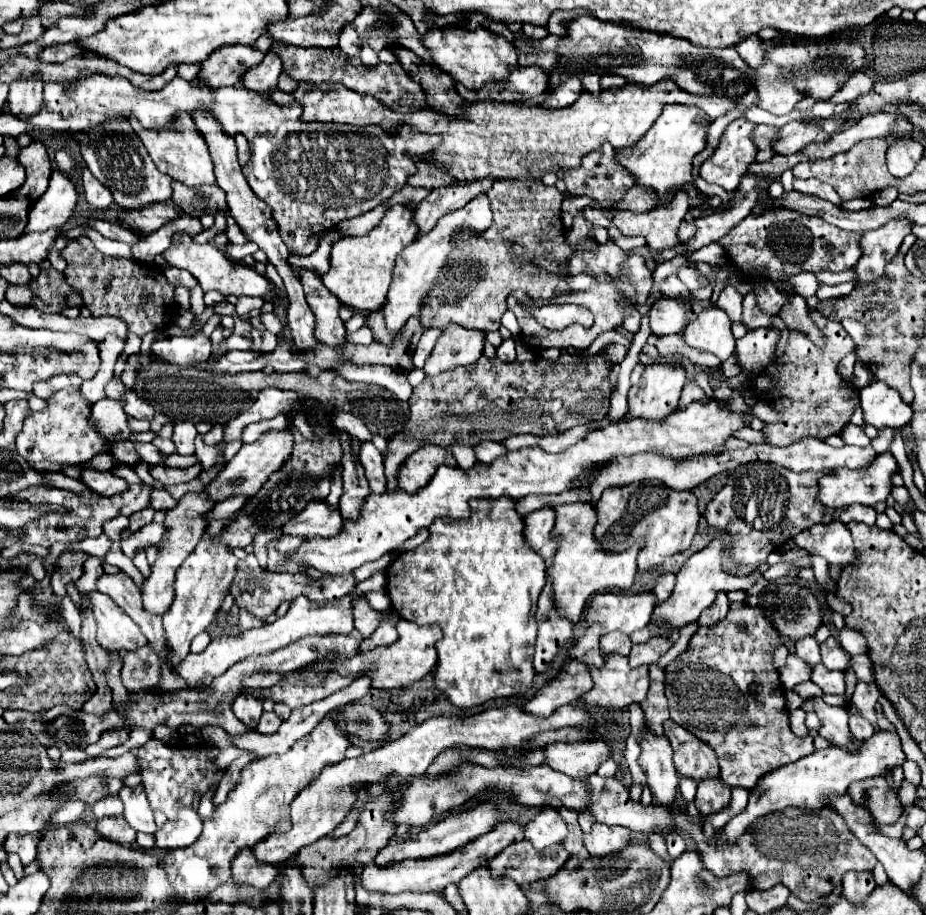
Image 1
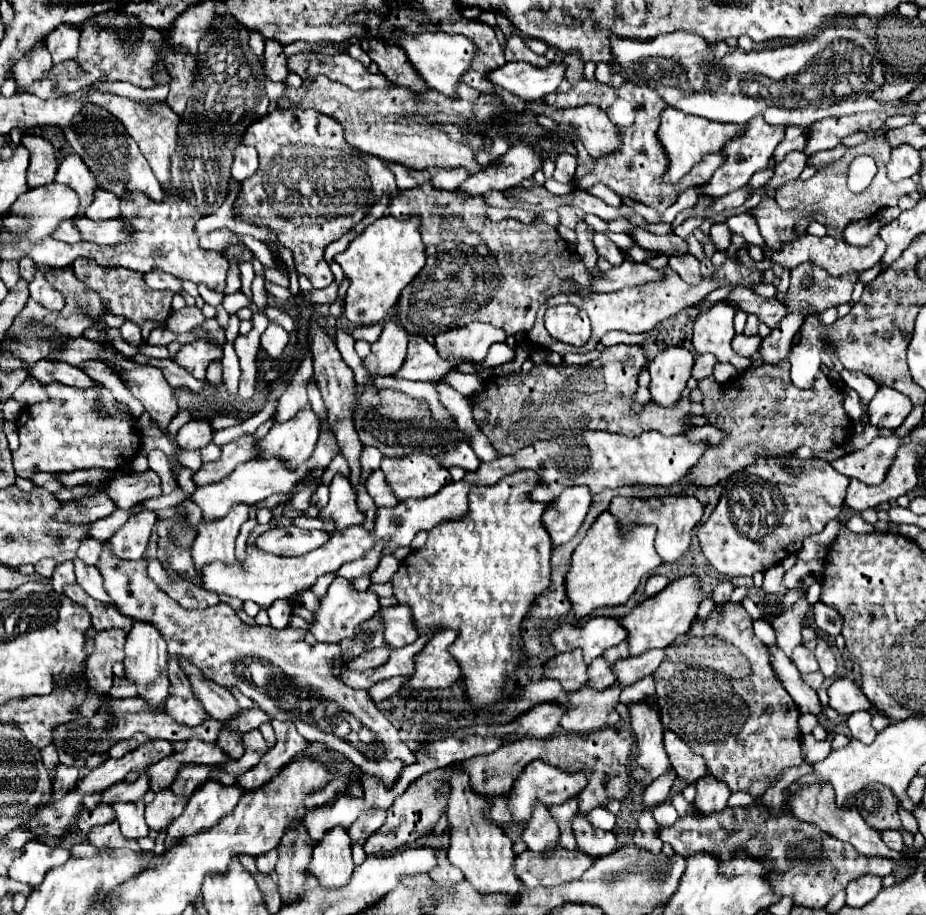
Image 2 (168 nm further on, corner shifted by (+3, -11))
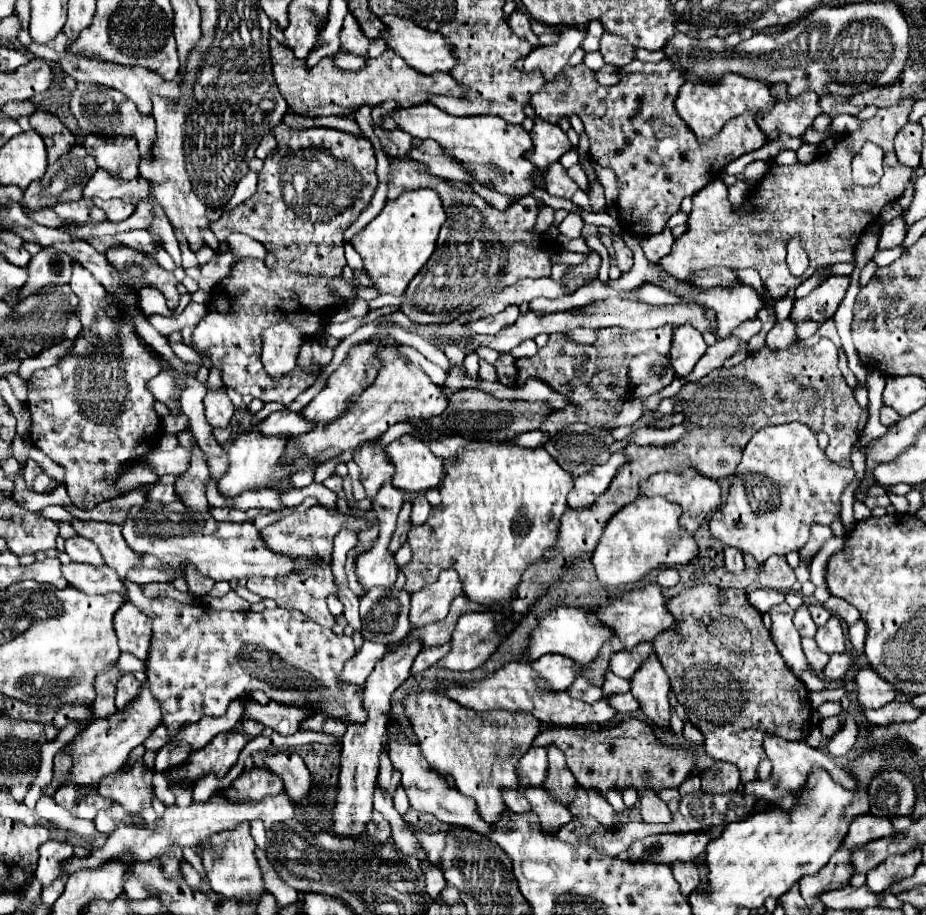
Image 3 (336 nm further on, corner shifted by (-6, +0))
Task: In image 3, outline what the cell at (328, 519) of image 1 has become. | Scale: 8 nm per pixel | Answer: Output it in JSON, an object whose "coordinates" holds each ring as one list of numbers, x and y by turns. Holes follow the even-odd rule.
{"coordinates":[[363,443,359,449,355,449,353,453,353,461,359,465,361,469,361,481,365,477,365,491,367,491,367,499,373,501,373,497,377,495,379,487,391,479,391,465,387,465,387,457,383,457,383,449,381,451,373,451,369,447,369,443]]}

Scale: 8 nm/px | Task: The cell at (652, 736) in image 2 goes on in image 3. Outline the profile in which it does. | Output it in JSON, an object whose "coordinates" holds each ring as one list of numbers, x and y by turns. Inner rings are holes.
{"coordinates":[[653,653,651,661,647,661,647,665,641,665,631,677,631,693,639,701,641,711,647,715,649,723,661,731,669,731,671,727,669,691,669,677]]}

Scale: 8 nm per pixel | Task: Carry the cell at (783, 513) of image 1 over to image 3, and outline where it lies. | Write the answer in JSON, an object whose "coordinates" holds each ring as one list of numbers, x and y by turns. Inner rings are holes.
{"coordinates":[[803,423,763,427,757,431,737,467,727,503,709,519,711,537,765,563,771,555,787,555,803,547,811,525,831,525,841,511,841,495,853,483,855,469,833,463]]}

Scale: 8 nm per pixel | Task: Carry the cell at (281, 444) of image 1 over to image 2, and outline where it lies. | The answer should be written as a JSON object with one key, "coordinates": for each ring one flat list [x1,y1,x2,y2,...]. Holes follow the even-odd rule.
{"coordinates":[[306,404,294,418,288,422,276,422,266,438,260,442,260,456,282,456,290,468,306,462,314,452,320,436,320,416]]}

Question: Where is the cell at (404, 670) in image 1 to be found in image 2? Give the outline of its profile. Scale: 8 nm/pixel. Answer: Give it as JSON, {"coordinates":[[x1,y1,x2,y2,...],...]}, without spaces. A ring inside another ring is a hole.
{"coordinates":[[454,630,436,632,432,636,426,648,416,656,416,672,406,684,408,688,448,688,462,676,458,662,448,652,456,636]]}

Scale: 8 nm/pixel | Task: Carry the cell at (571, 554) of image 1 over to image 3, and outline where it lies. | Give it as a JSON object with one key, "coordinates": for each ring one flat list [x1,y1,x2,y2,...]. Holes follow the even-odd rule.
{"coordinates":[[639,495,633,503,619,509,619,513,607,521,591,557,599,583,609,593,615,593,619,587,643,579,655,567,685,565,697,557,697,543,685,529,679,527,677,519,679,505,673,505,663,497,647,499]]}

